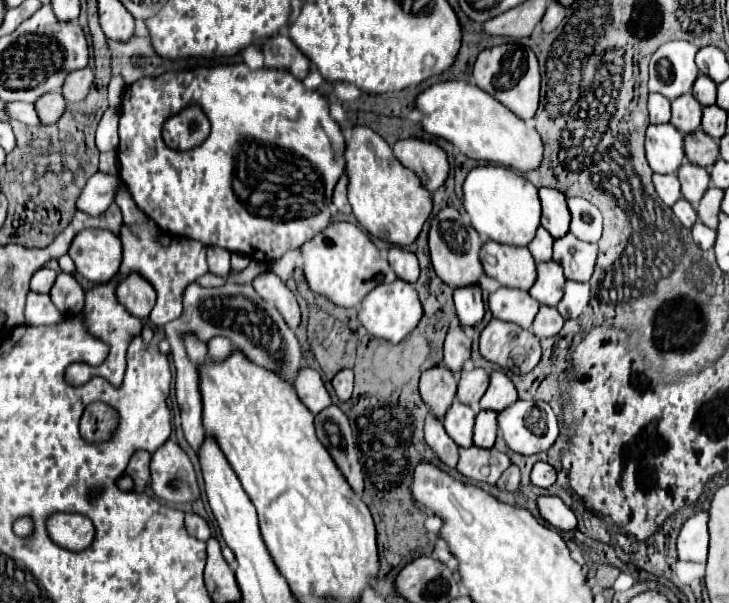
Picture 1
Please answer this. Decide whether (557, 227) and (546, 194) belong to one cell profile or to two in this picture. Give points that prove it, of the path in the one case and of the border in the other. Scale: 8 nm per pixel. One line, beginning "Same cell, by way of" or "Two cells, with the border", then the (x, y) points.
Same cell, by way of (552, 211)

